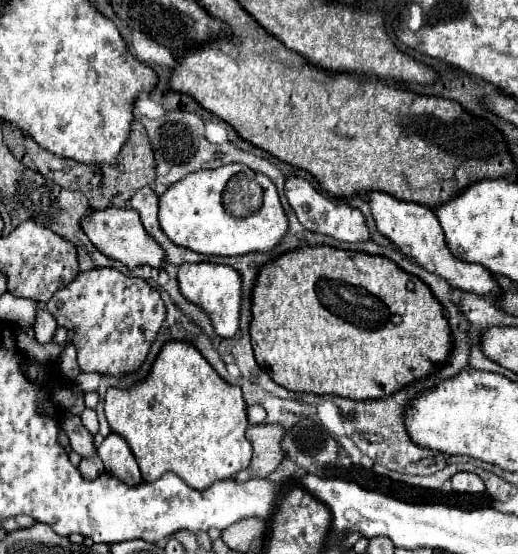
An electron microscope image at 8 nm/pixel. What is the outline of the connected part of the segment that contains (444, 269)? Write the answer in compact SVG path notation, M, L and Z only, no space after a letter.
M374 191L370 193L370 205L372 205L372 215L376 221L376 227L382 235L386 235L392 243L396 243L408 257L412 257L416 263L420 263L426 271L446 279L454 289L460 291L474 291L476 295L488 297L490 301L498 299L498 283L492 277L486 267L478 263L466 263L458 257L454 257L446 245L442 225L434 213L434 209L420 205L420 203L408 203L408 201L398 201L388 193Z

